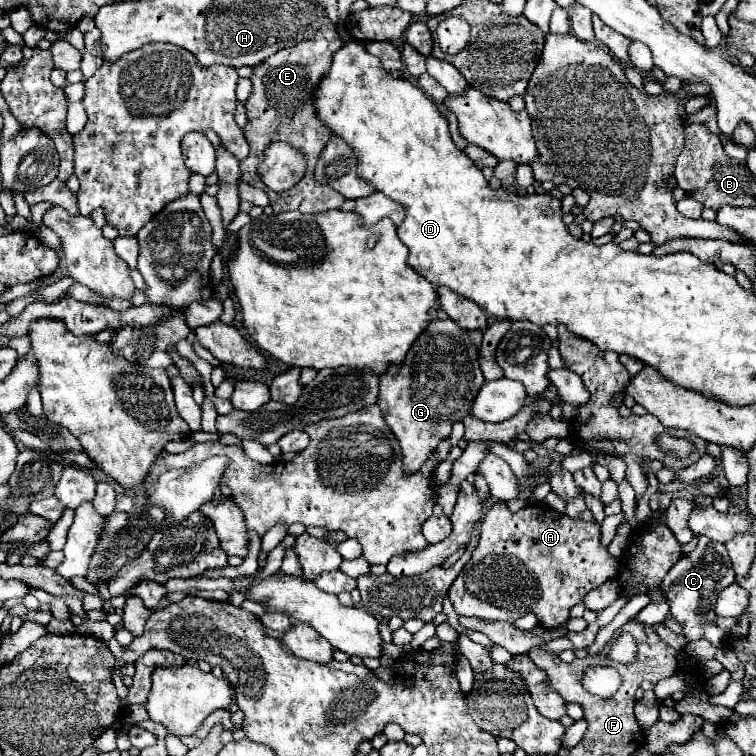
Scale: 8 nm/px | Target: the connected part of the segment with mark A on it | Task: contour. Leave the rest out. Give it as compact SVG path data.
M495 502L481 522L479 546L455 578L449 600L461 616L515 622L533 612L543 628L553 630L569 620L569 610L587 592L617 572L619 562L601 546L599 524L563 516L545 502L527 504L515 514L505 502Z

